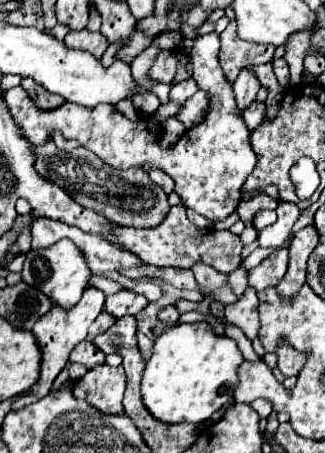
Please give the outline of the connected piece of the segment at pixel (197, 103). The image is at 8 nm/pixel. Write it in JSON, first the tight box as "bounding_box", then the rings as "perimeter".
{"bounding_box":[178,89,210,129],"perimeter":[[[200,89],[194,97],[190,97],[182,105],[182,111],[178,113],[178,119],[186,125],[186,129],[190,129],[192,125],[198,125],[204,119],[204,115],[208,111],[208,105],[210,105],[210,95]]]}

